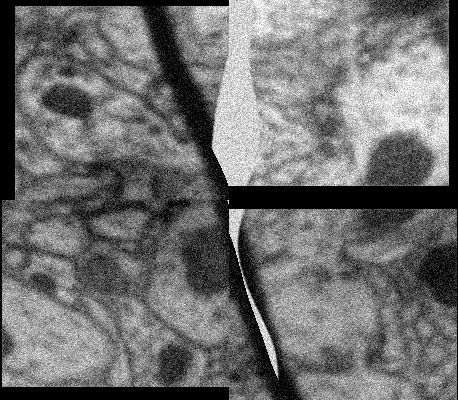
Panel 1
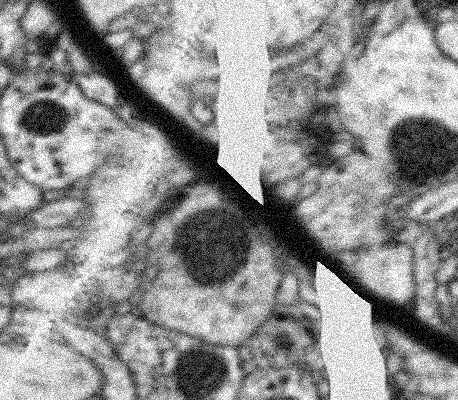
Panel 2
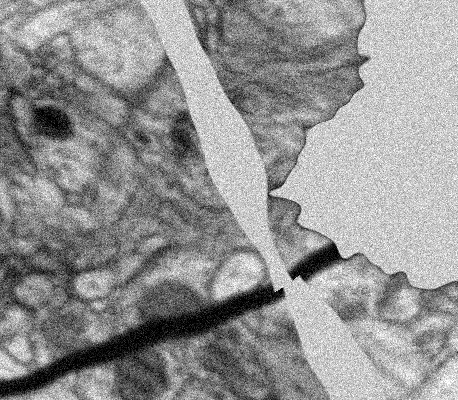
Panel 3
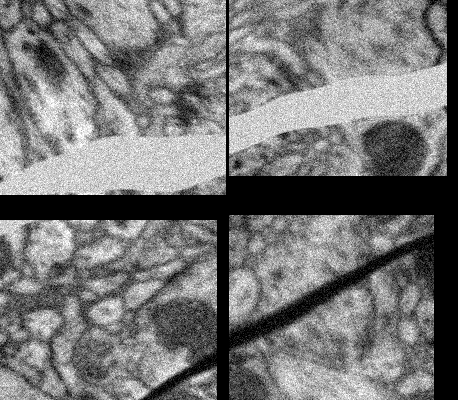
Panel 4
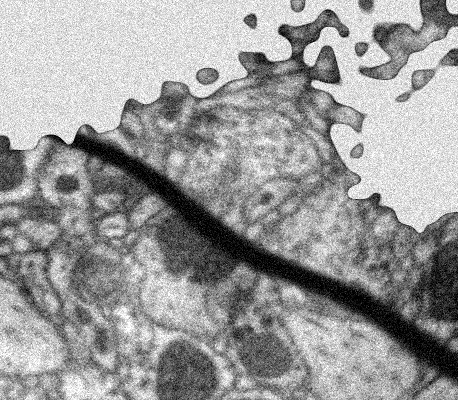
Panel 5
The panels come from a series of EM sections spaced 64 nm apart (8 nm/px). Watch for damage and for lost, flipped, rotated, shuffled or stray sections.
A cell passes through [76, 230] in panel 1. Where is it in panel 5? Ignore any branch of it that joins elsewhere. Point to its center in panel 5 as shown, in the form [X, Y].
[44, 233]

